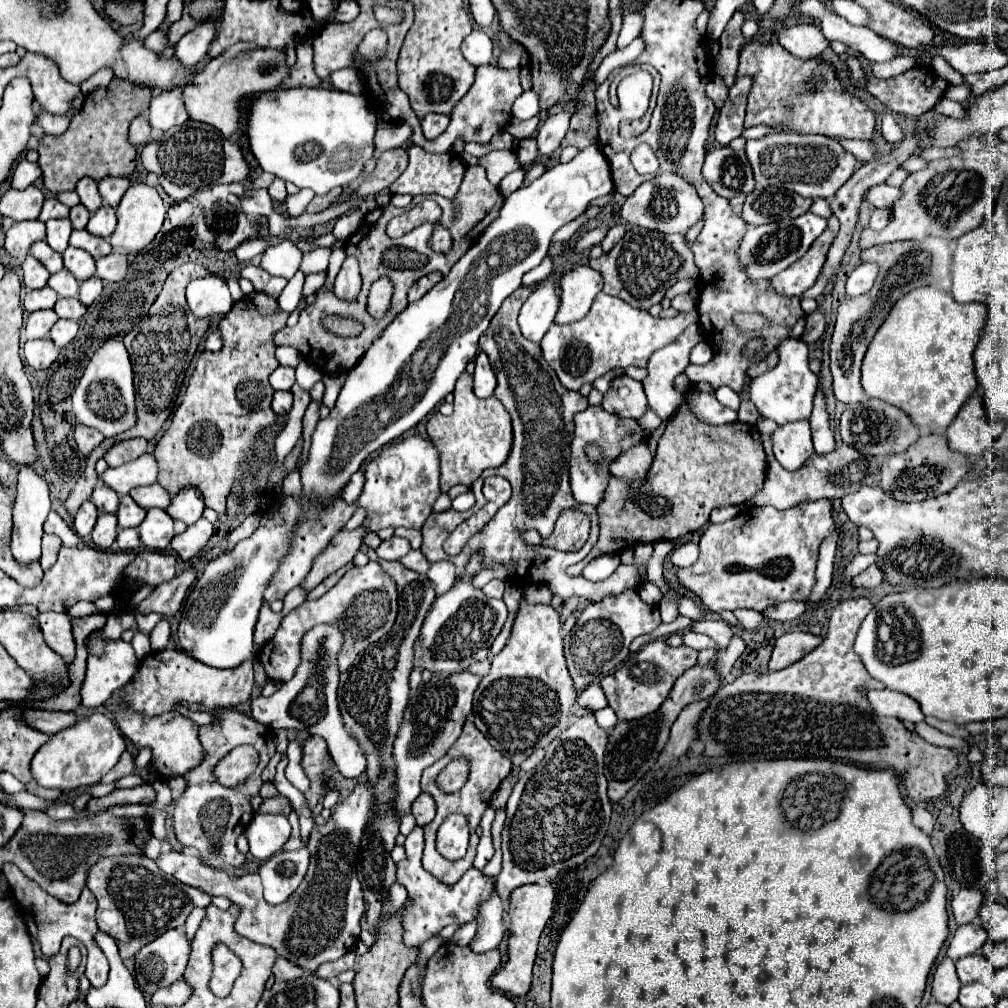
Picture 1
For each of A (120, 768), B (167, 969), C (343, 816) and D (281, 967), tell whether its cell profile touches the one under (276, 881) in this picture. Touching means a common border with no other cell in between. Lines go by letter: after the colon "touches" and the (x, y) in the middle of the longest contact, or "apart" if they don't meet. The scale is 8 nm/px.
A: apart
B: apart
C: touches (293, 891)
D: apart

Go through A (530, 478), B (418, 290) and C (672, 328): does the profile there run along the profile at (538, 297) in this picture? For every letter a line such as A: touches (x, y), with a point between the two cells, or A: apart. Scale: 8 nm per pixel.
A: touches (519, 325)
B: apart
C: touches (545, 333)

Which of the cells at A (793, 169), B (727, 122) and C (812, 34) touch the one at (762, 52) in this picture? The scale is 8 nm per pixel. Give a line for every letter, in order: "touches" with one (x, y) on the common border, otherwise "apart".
A: touches (806, 135)
B: touches (746, 98)
C: touches (795, 55)

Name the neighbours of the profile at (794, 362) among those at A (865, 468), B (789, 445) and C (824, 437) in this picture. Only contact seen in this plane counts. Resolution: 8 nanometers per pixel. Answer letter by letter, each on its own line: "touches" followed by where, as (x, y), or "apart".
A: apart
B: touches (793, 421)
C: touches (812, 401)

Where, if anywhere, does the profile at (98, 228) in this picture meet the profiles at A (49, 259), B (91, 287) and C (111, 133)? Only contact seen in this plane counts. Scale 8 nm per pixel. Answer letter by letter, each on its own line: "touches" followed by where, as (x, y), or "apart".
A: apart
B: apart
C: apart

